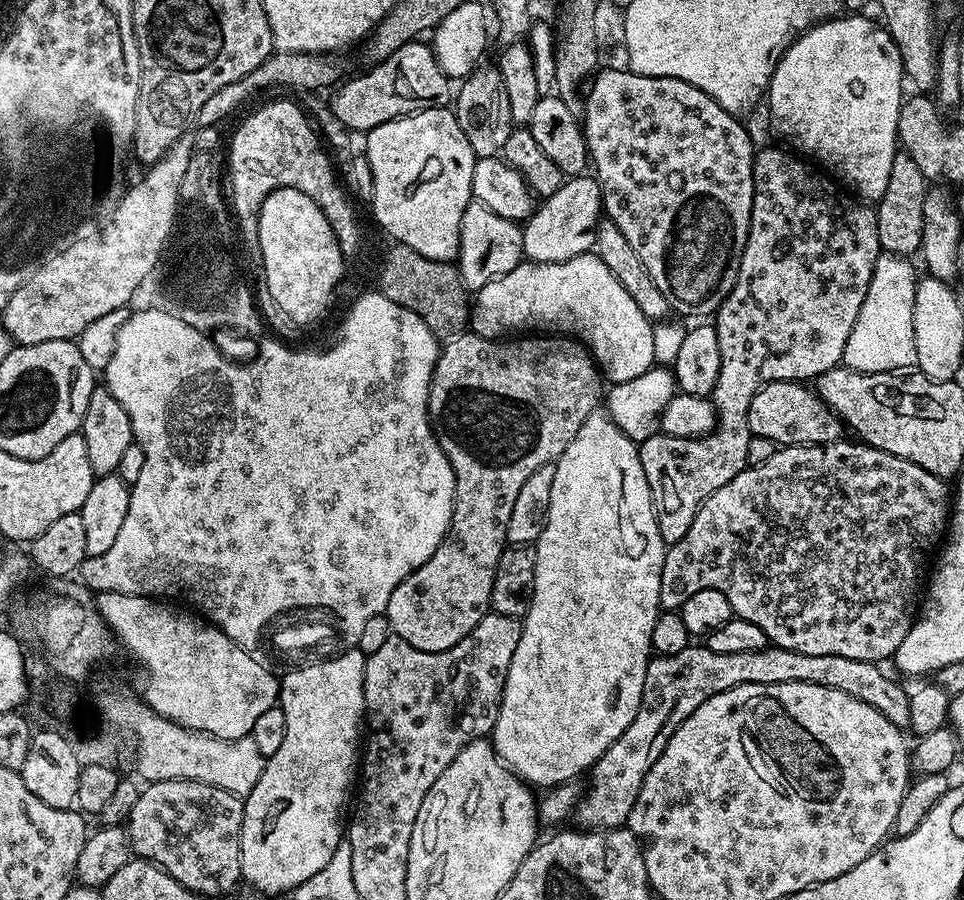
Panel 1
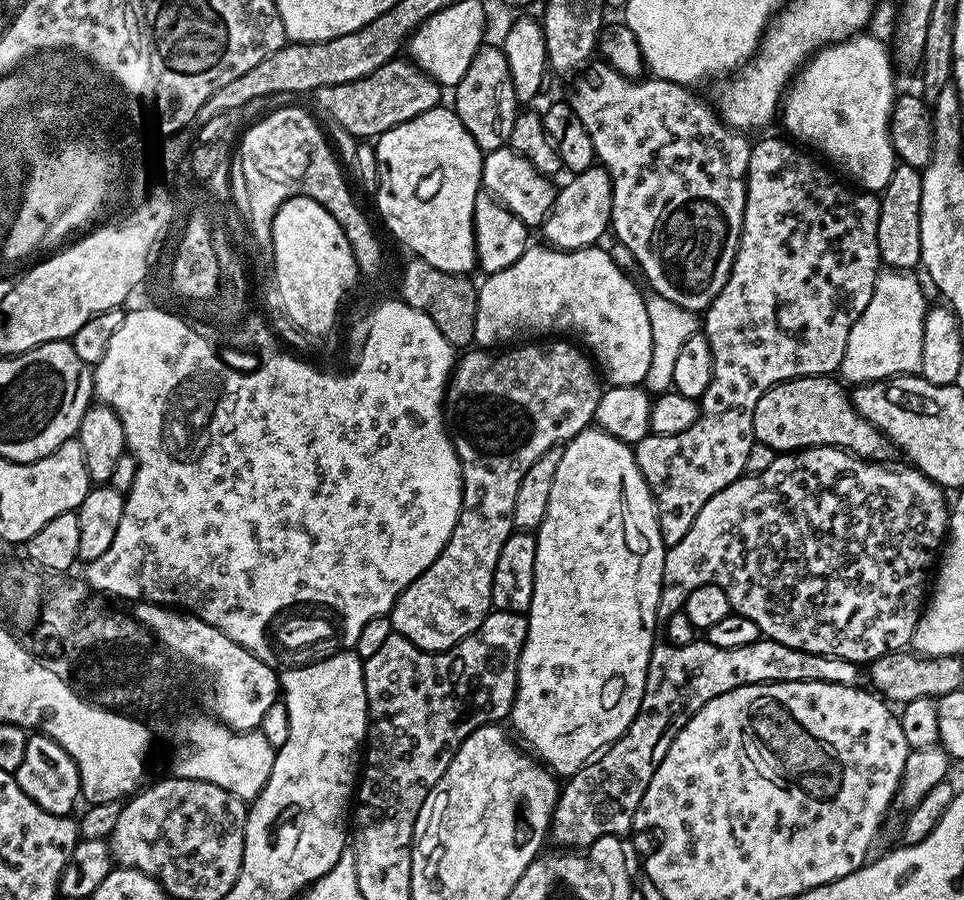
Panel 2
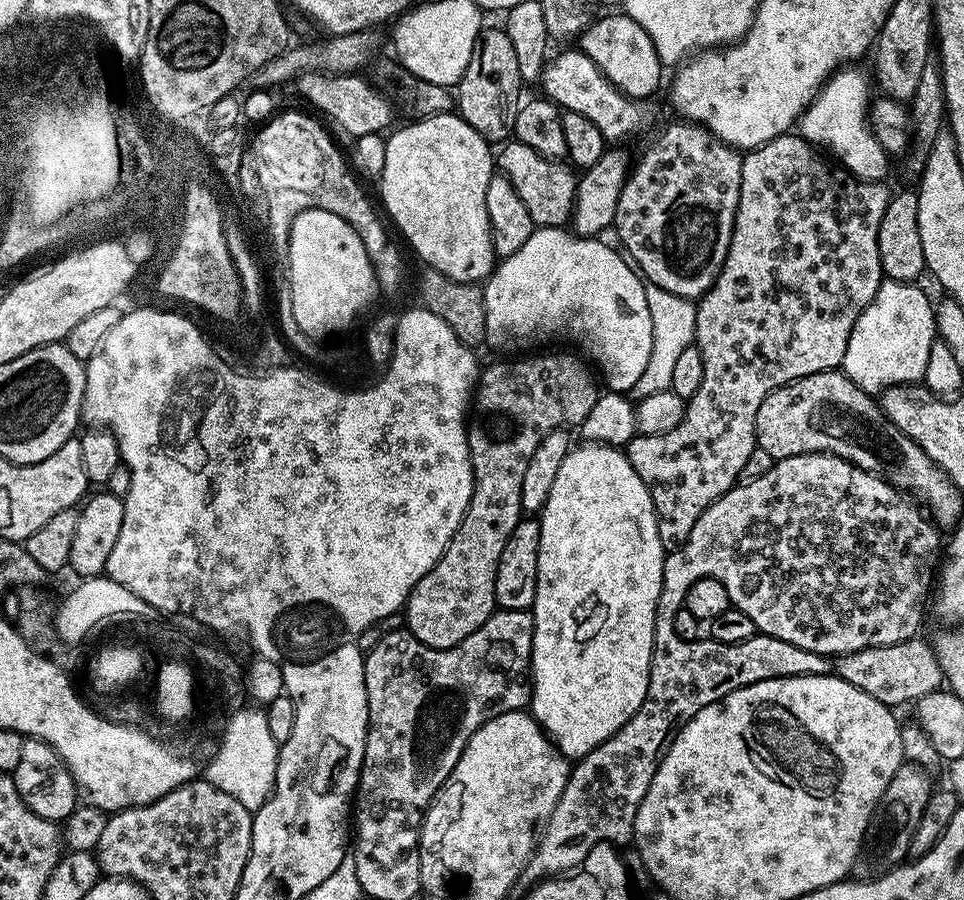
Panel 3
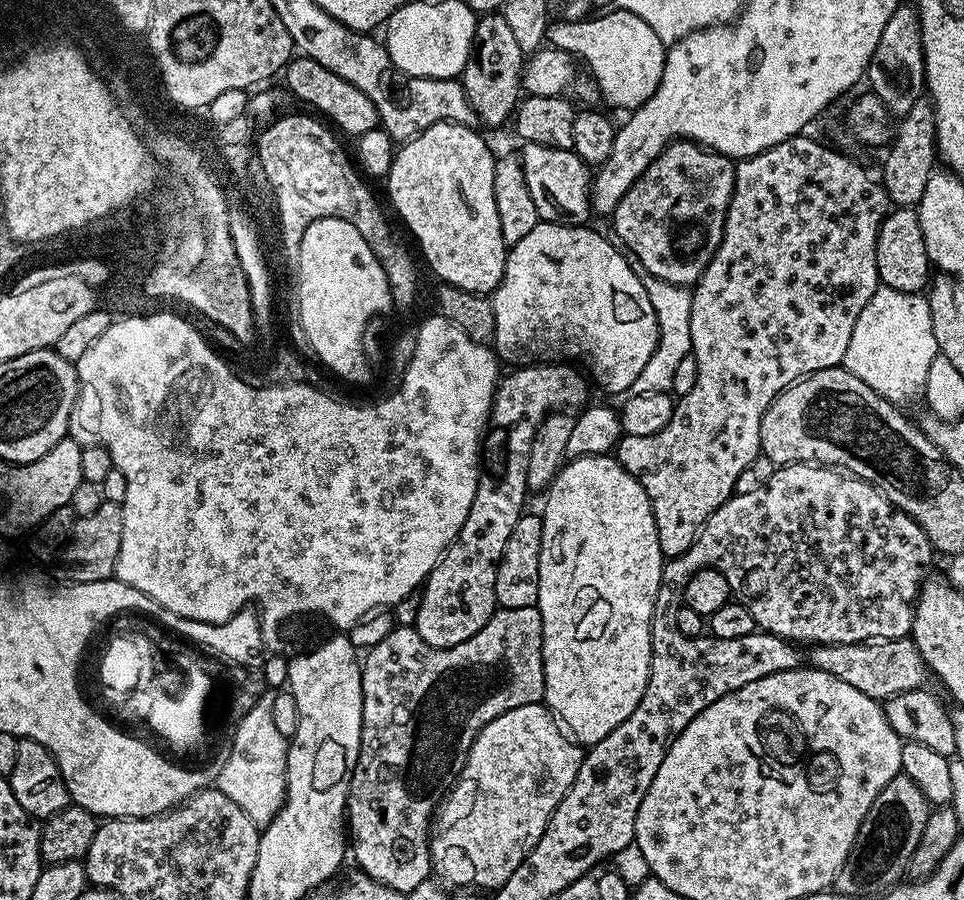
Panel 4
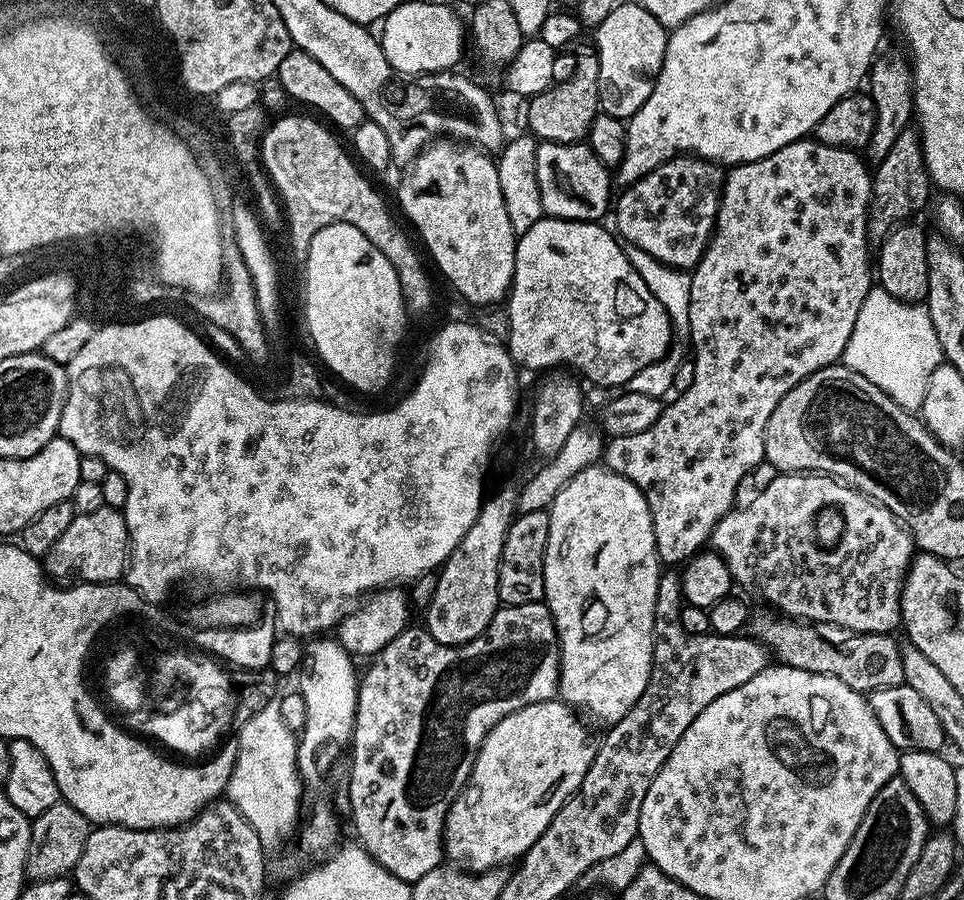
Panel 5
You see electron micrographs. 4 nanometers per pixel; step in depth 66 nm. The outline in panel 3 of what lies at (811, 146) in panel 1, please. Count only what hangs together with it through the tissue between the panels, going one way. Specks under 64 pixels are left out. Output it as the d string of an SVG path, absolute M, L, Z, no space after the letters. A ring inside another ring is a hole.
M845 66L825 80L824 87L800 115L798 132L817 149L832 152L831 159L850 175L860 180L880 182L888 172L890 157L872 132L869 107L867 78L856 66Z

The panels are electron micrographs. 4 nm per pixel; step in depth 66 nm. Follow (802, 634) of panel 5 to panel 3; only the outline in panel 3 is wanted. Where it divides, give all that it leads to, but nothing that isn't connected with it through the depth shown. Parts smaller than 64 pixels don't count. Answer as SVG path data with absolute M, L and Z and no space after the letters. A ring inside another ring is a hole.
M913 638L896 642L894 645L874 646L854 653L837 655L834 660L835 675L850 682L850 686L858 686L858 690L866 690L870 698L878 698L878 702L883 704L915 705L916 701L926 694L941 691L945 683L944 671L933 645L920 639Z

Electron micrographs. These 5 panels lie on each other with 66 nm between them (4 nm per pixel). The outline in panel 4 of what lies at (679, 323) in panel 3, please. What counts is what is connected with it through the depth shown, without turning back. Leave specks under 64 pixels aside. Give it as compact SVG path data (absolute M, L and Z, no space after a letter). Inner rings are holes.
M646 271L640 272L640 281L642 286L646 286L646 294L650 294L650 302L656 311L660 341L654 354L650 354L650 362L642 366L642 374L634 378L630 392L634 396L647 392L671 393L676 367L681 364L682 358L692 355L692 339L690 338L692 293L685 285L664 282L662 278L656 278Z

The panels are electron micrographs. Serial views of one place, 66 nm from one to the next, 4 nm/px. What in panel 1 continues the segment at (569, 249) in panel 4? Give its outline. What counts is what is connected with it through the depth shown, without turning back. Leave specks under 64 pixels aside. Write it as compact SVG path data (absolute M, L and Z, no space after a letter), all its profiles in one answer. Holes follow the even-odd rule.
M595 251L553 264L521 262L514 270L510 270L510 274L502 274L486 282L486 286L475 293L470 304L470 328L477 336L487 340L500 340L509 334L559 334L575 338L588 349L609 385L630 382L630 378L638 378L654 367L653 327L653 321L642 314L626 288Z

